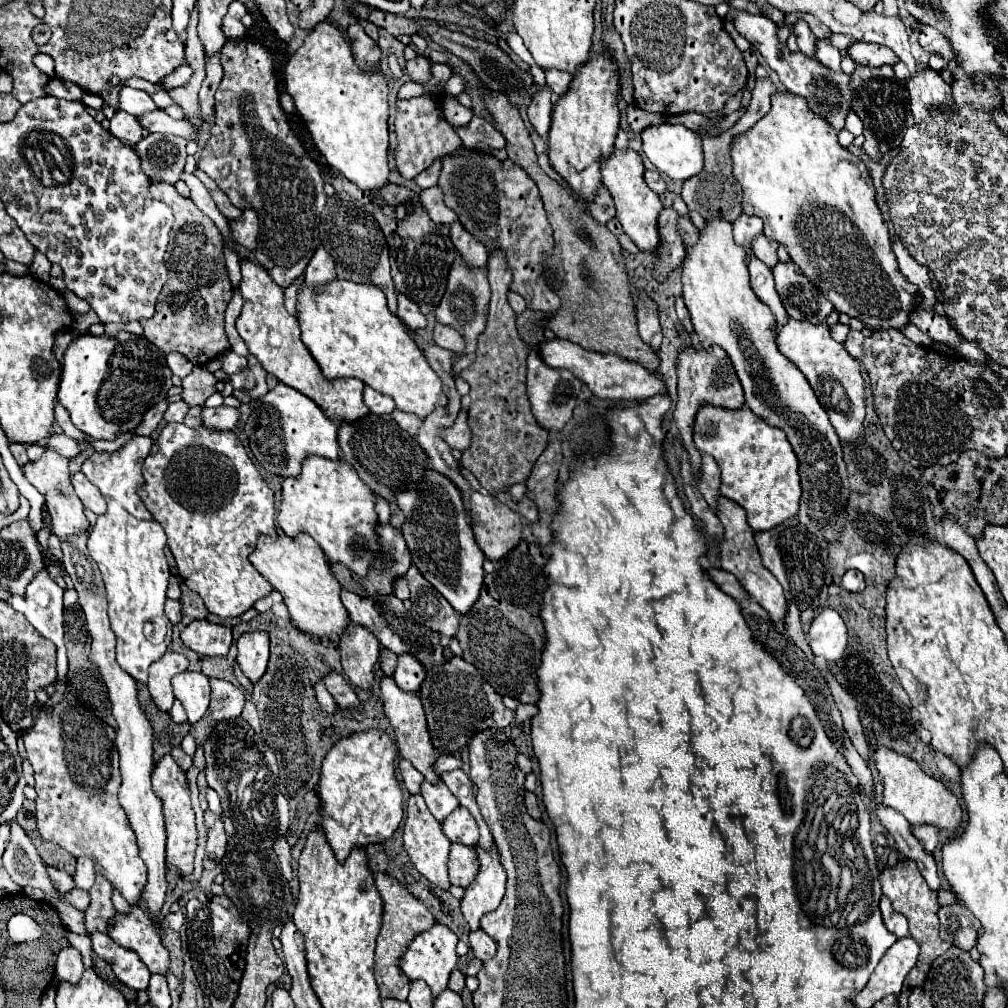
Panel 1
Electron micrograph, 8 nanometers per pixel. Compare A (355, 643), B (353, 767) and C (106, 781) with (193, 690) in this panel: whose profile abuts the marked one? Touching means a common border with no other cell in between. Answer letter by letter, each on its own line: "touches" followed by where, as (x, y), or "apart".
A: apart
B: apart
C: apart

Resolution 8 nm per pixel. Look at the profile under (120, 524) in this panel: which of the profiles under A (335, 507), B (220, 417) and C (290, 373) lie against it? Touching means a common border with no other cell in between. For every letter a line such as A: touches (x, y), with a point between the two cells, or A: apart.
A: apart
B: apart
C: apart

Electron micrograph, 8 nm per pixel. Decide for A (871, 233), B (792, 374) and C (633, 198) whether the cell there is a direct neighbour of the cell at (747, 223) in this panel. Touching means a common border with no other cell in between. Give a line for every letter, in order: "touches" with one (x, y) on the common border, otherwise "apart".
A: touches (757, 217)
B: touches (735, 240)
C: apart

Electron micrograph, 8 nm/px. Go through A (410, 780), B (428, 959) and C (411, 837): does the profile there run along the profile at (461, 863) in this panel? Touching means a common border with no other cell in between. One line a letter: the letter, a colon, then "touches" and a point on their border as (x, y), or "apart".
A: apart
B: apart
C: touches (446, 865)

